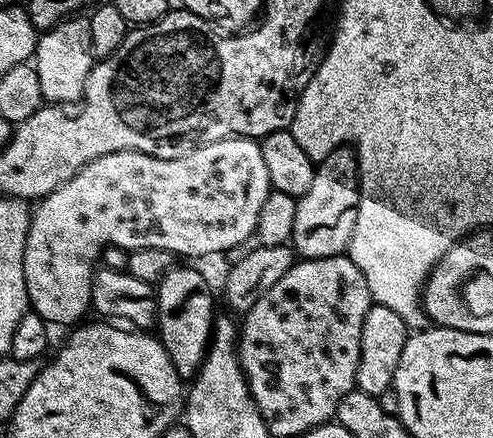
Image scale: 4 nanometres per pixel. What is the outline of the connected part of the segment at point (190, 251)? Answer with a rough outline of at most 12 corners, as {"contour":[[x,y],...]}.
{"contour":[[260,141],[120,150],[32,207],[23,276],[54,327],[101,251],[221,254],[257,233]]}

